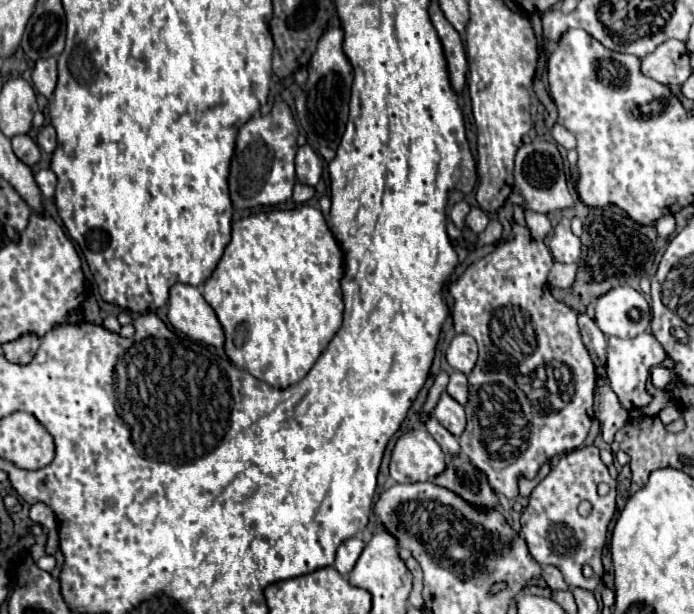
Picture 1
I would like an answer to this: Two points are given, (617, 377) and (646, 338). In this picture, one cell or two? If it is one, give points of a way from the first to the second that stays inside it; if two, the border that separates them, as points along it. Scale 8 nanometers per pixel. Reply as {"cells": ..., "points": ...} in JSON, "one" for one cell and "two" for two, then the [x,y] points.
{"cells":"one","points":[[628,357]]}

